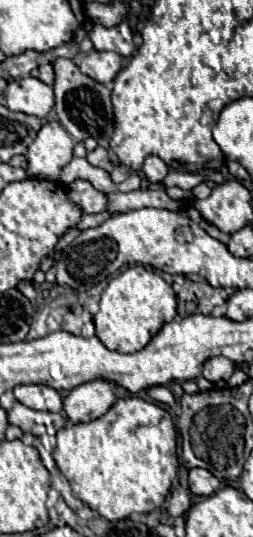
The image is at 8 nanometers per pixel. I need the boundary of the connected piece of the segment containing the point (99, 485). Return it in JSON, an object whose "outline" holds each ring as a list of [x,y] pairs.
{"outline":[[[119,398],[111,410],[93,420],[57,432],[53,458],[69,480],[73,494],[107,520],[159,508],[177,474],[177,432],[167,410],[143,398]]]}

